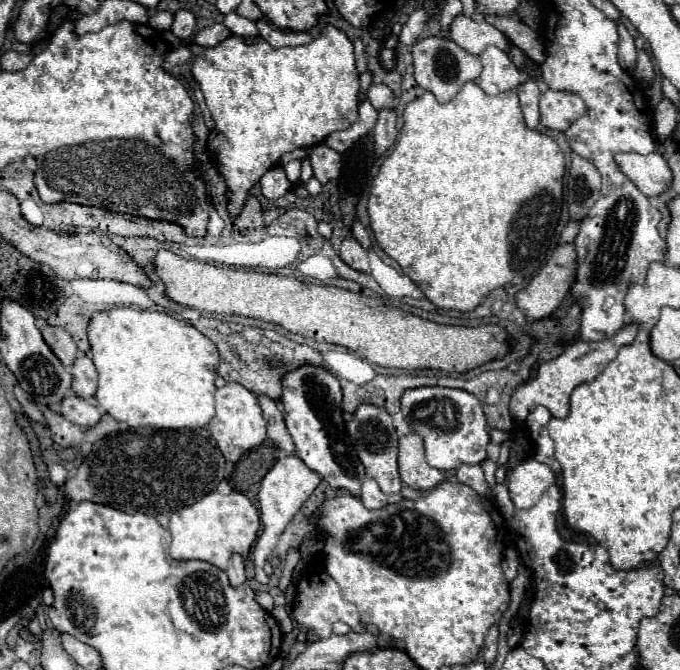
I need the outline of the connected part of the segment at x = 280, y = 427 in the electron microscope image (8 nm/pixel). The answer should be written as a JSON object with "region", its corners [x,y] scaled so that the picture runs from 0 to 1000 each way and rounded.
{"region":[[[378,590],[378,596],[381,596],[381,604],[384,604],[387,619],[393,625],[393,652],[407,667],[419,670],[422,676],[431,676],[431,670],[434,670],[431,667],[431,655],[428,655],[428,649],[425,649],[425,643],[422,643],[422,637],[416,631],[416,619],[407,610],[404,599],[399,593],[393,593],[393,590]]]}

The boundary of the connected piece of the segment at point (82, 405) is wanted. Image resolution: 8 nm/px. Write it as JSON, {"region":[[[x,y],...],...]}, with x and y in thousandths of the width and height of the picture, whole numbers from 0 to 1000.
{"region":[[[99,590],[90,599],[90,613],[87,613],[96,625],[101,625],[110,634],[119,637],[134,637],[149,625],[149,616],[140,604],[128,601],[125,596],[113,593],[113,590]]]}

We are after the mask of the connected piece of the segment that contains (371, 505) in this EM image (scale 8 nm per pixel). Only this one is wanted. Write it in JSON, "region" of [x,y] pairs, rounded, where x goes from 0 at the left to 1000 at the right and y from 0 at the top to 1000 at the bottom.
{"region":[[[540,715],[534,721],[534,730],[531,730],[531,739],[528,739],[531,751],[540,757],[540,760],[557,760],[563,754],[569,754],[569,739],[560,736],[557,724],[549,718],[549,715]]]}

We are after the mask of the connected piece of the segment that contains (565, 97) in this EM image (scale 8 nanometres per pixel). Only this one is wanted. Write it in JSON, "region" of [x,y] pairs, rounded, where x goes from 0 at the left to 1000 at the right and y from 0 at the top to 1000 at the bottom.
{"region":[[[804,133],[796,142],[796,184],[807,193],[831,196],[840,181],[851,178],[860,169],[860,154],[854,145]]]}

